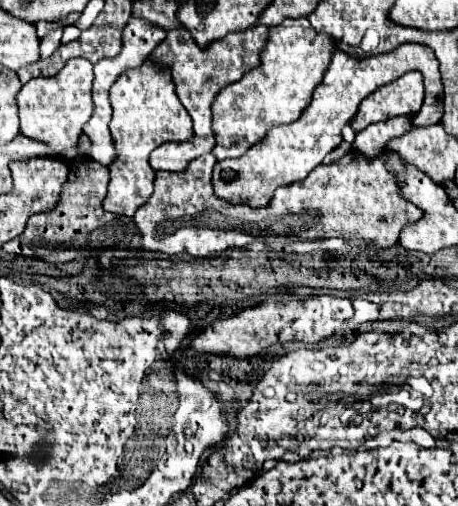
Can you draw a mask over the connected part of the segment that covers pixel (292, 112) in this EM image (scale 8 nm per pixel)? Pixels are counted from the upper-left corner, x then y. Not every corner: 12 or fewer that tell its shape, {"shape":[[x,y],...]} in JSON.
{"shape":[[307,17],[211,105],[219,161],[299,119],[335,49]]}

